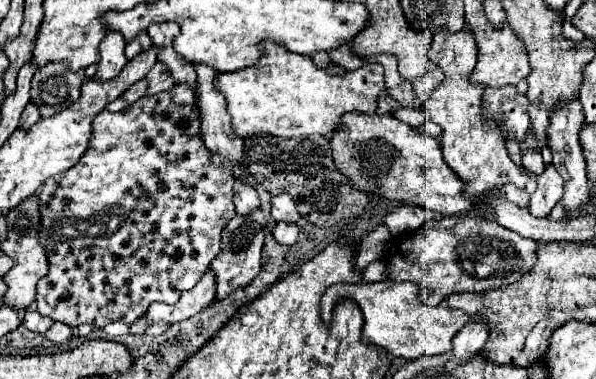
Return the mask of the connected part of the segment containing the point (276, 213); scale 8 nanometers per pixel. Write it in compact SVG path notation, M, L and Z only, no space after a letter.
M275 194L271 196L271 216L275 222L283 220L283 222L293 222L297 224L301 220L295 202L289 194Z

